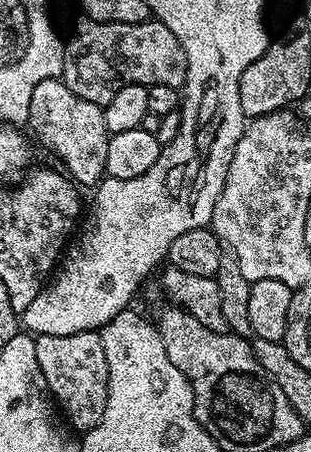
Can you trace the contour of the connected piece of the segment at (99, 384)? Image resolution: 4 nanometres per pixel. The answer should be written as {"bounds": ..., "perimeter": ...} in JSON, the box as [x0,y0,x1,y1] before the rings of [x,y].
{"bounds":[35,333,109,431],"perimeter":[[[99,333],[38,335],[35,350],[37,367],[41,367],[41,375],[45,375],[47,392],[61,410],[66,424],[75,431],[97,427],[97,423],[103,421],[109,395],[109,363],[105,363],[105,347]]]}

